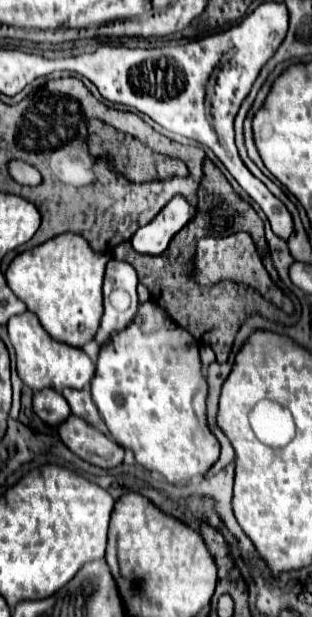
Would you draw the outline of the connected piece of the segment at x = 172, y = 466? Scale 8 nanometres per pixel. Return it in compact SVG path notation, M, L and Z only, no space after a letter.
M151 301L141 303L135 323L113 335L109 345L101 347L97 371L91 381L91 393L109 429L109 437L115 439L115 443L121 443L123 449L131 449L137 465L161 473L167 483L179 485L197 475L203 477L219 459L219 443L209 433L205 419L207 381L201 375L199 343L159 305Z

